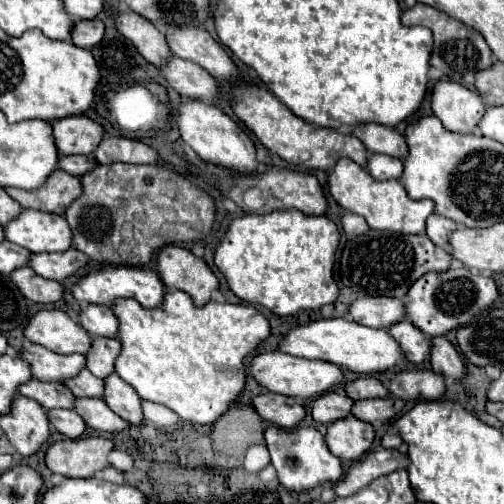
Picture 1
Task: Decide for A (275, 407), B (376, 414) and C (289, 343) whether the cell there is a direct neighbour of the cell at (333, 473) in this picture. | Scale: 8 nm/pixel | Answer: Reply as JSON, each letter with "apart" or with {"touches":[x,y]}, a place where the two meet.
{"A":{"touches":[284,427]},"B":"apart","C":"apart"}

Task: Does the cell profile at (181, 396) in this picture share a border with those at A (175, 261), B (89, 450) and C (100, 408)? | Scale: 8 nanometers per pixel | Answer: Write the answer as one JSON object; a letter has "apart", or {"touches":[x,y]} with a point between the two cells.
{"A":{"touches":[191,297]},"B":"apart","C":"apart"}

